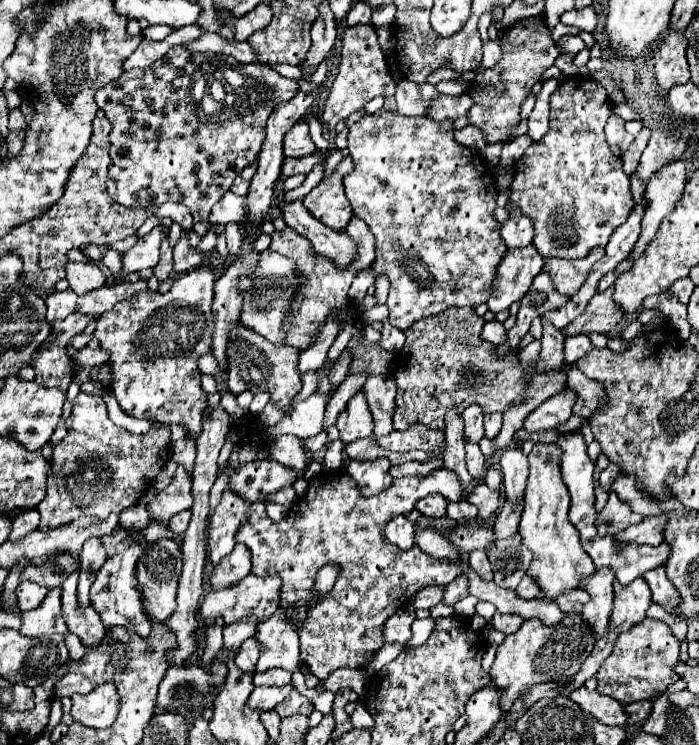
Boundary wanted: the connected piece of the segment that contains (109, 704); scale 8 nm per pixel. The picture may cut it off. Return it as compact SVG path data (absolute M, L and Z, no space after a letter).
M112 683L100 685L88 695L71 697L72 708L70 715L74 721L88 727L110 727L116 721L118 713L118 693Z

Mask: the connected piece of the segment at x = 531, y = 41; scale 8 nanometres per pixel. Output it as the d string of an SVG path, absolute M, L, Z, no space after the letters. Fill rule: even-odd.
M530 17L518 21L514 27L502 33L500 37L502 45L502 59L496 67L484 69L478 67L478 75L470 87L470 95L474 97L474 107L470 109L470 125L478 127L484 131L488 143L498 143L498 141L508 141L512 139L512 127L518 125L520 121L520 105L522 101L530 95L530 89L534 83L540 81L542 73L554 65L554 59L560 55L560 49L556 49L548 25L544 19Z

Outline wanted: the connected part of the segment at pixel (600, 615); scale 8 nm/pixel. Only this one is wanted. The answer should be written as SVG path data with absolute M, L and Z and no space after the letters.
M598 569L592 577L582 581L582 589L590 593L590 603L584 605L582 617L588 623L588 627L596 633L596 639L604 637L610 627L610 613L614 605L614 593L612 593L612 581L614 573L606 569Z

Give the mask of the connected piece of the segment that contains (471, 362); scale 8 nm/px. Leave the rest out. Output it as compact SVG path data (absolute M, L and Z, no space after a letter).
M446 309L440 315L426 317L410 325L406 333L406 343L400 353L396 353L392 375L396 379L396 409L394 409L394 429L406 431L410 425L422 423L428 429L444 429L444 415L454 409L458 415L470 407L480 405L484 413L504 411L512 405L524 401L530 379L548 371L562 371L564 363L564 335L542 319L542 351L532 371L520 365L516 355L494 357L496 347L480 337L484 319L476 315L474 309Z

